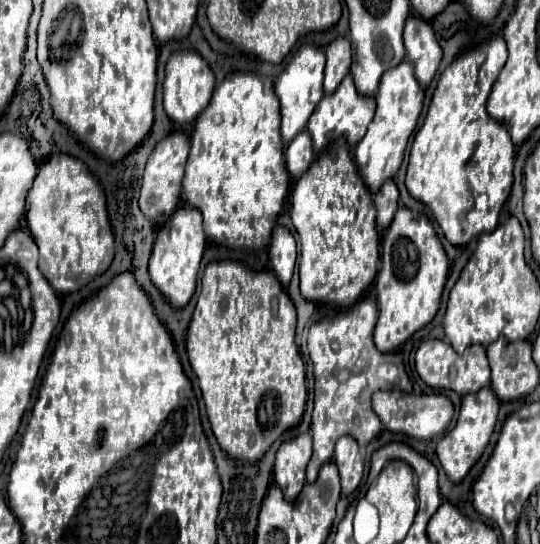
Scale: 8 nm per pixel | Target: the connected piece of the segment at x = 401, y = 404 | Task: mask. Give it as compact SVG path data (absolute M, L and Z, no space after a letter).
M375 392L371 398L375 414L381 418L383 426L391 432L403 432L407 436L429 440L441 436L453 420L453 402L445 394L395 394L395 392Z

